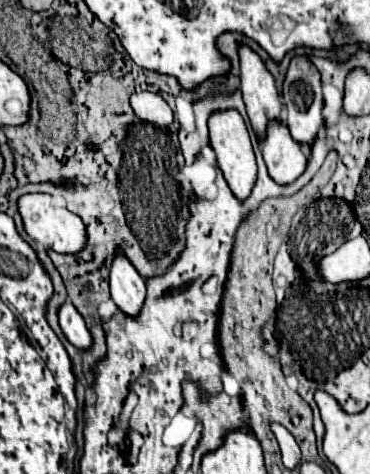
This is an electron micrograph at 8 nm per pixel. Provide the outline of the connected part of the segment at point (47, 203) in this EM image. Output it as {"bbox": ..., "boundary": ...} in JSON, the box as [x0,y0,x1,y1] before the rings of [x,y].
{"bbox":[19,193,87,255],"boundary":[[[45,193],[23,195],[19,199],[19,211],[21,211],[25,231],[29,233],[29,237],[35,239],[37,243],[41,243],[45,249],[53,249],[53,251],[63,253],[63,255],[75,255],[75,253],[85,249],[85,245],[87,245],[87,229],[85,229],[81,217],[71,213],[65,207],[53,205],[51,195],[45,195]]]}

